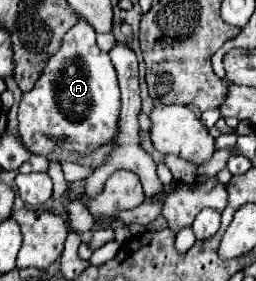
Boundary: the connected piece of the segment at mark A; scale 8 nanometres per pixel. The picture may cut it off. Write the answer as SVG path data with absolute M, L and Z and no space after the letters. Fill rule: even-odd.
M80 19L64 35L60 51L50 57L34 89L22 97L18 109L20 135L30 151L48 159L64 159L70 151L88 155L96 147L110 143L116 135L118 109L120 91L116 71L108 53L102 53L96 45L96 31L92 31L92 25L86 19ZM46 137L64 139L54 141Z

